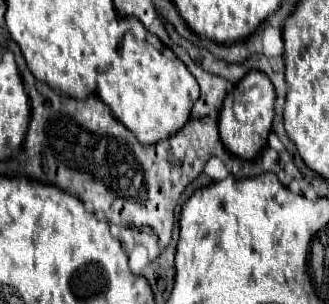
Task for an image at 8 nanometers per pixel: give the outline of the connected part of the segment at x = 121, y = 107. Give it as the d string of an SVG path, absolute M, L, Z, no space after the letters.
M136 18L120 20L120 44L116 36L116 52L110 66L102 68L96 76L94 94L112 110L114 118L122 122L140 144L156 144L178 132L188 120L194 102L198 100L198 82L186 64L174 56L152 32L148 32Z

